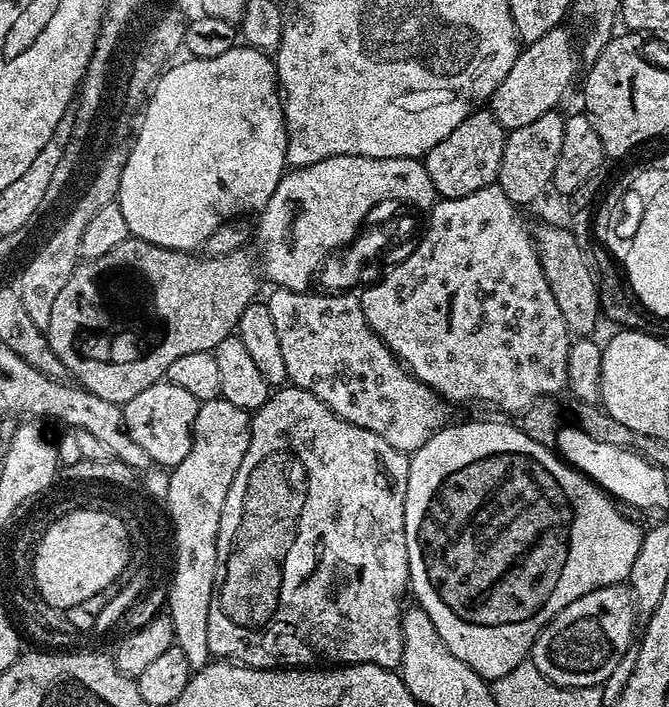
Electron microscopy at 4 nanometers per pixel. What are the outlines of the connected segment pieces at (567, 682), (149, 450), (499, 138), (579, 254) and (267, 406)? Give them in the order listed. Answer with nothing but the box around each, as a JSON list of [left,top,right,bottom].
[[530,584,638,688],[122,382,201,470],[423,110,506,200],[534,224,602,338],[206,386,410,669]]

